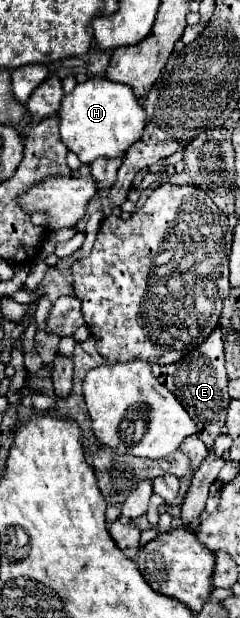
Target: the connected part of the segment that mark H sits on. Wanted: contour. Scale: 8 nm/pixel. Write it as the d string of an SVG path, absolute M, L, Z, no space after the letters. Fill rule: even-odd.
M92 76L64 96L60 116L60 138L68 150L76 152L82 164L96 158L122 158L124 152L142 138L146 126L146 112L140 98L128 84Z

